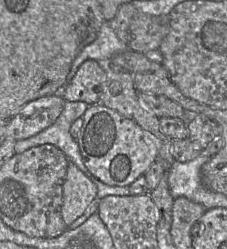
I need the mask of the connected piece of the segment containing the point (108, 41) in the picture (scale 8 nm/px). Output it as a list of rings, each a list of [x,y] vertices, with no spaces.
[[[104,21],[97,38],[85,46],[74,59],[67,75],[67,83],[75,76],[80,65],[86,60],[96,60],[99,63],[108,64],[111,58],[129,48],[118,38],[111,28],[109,21]]]

